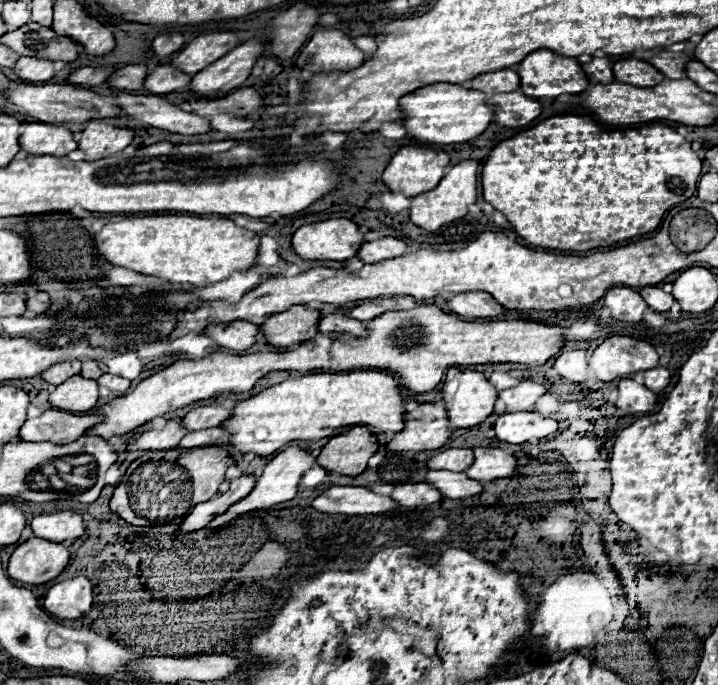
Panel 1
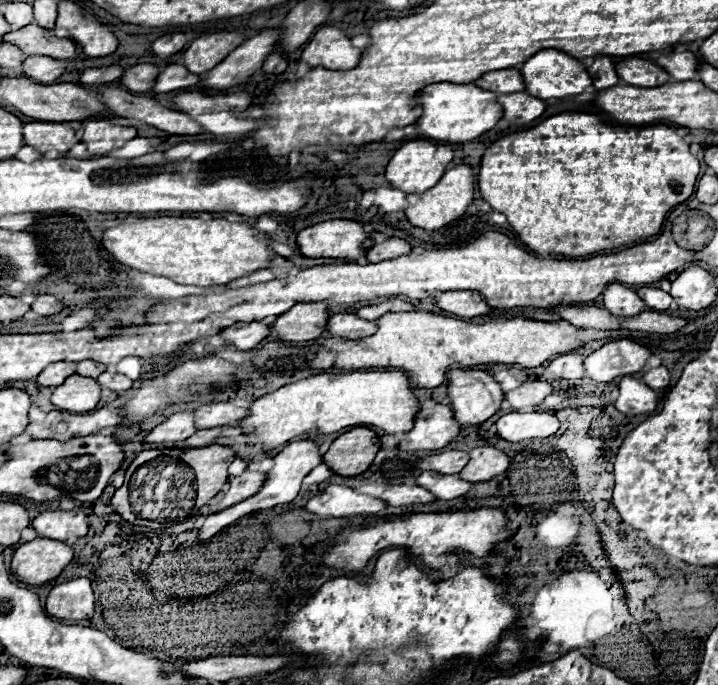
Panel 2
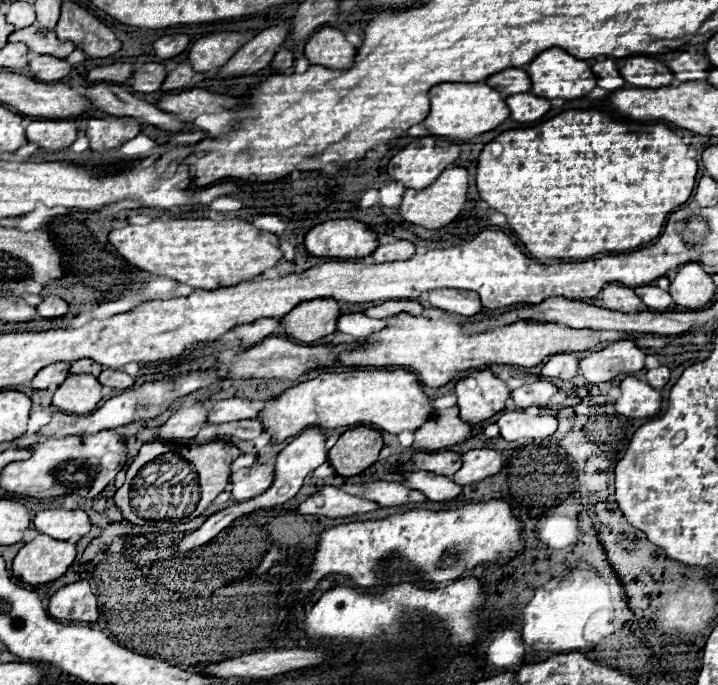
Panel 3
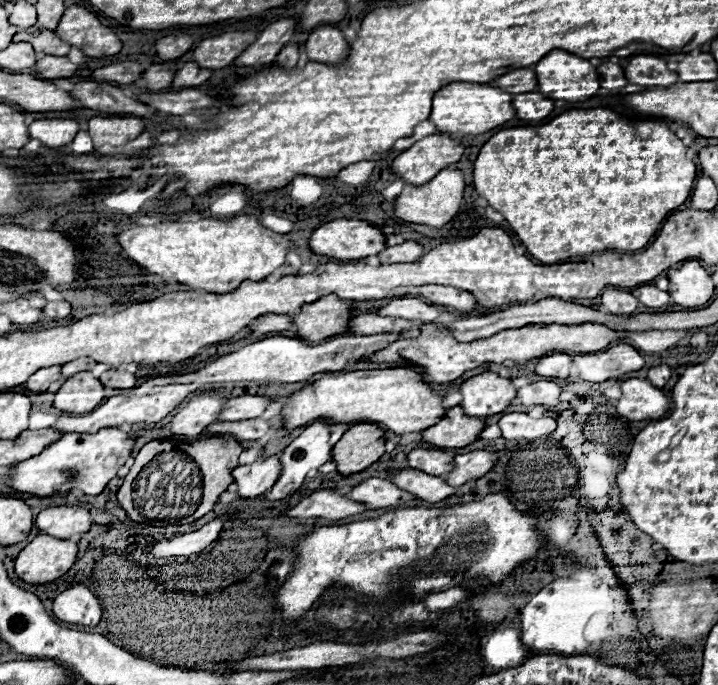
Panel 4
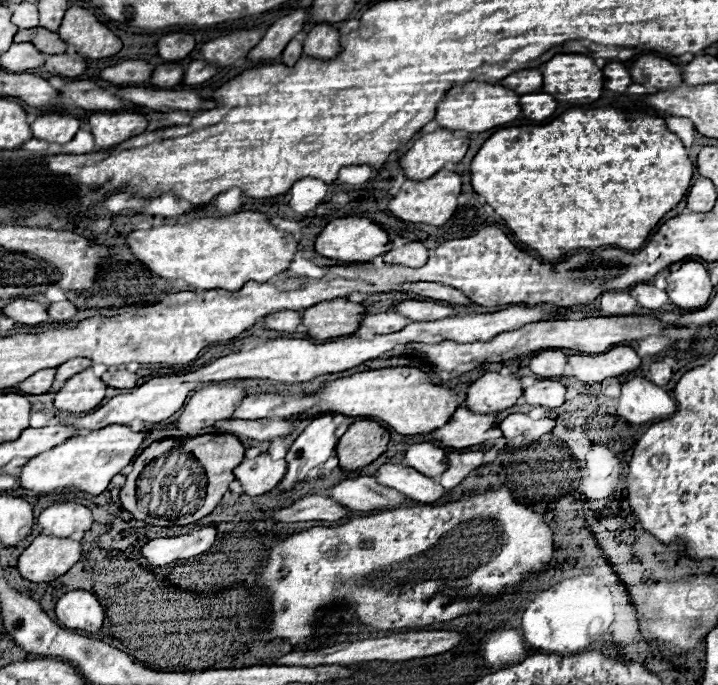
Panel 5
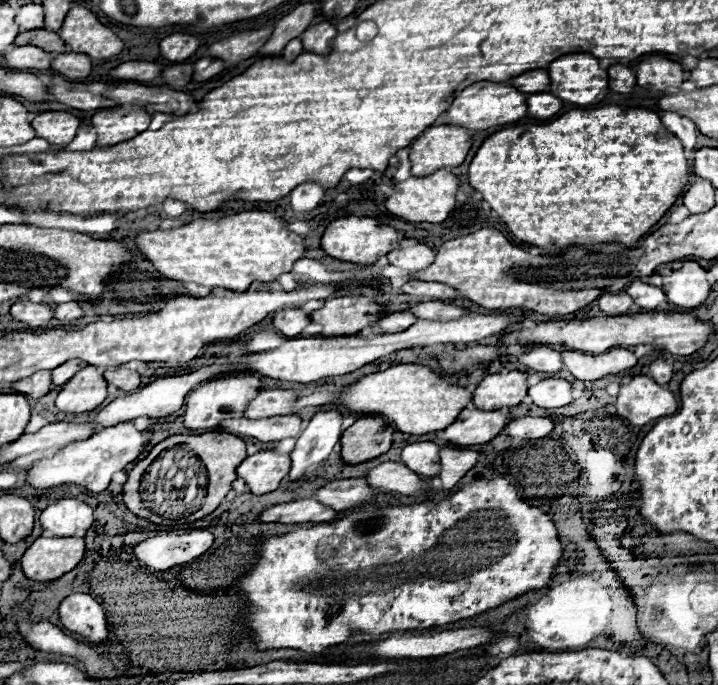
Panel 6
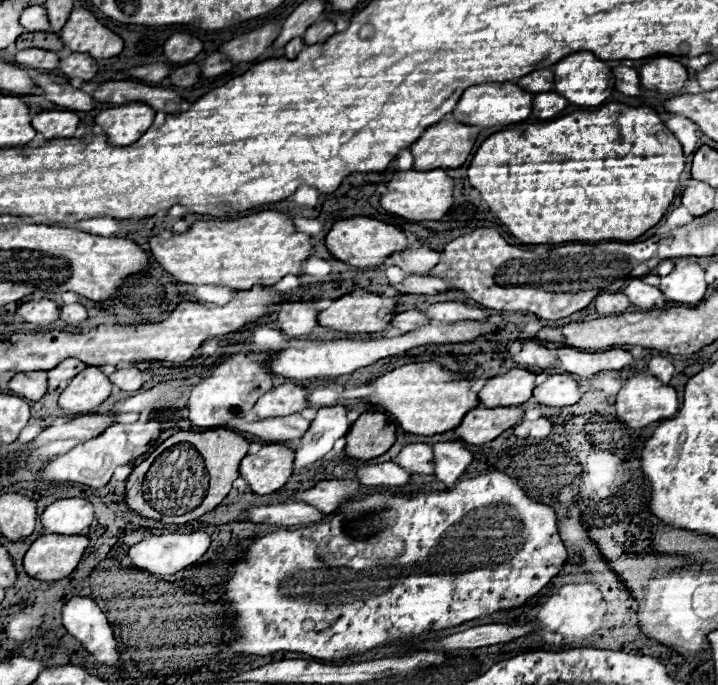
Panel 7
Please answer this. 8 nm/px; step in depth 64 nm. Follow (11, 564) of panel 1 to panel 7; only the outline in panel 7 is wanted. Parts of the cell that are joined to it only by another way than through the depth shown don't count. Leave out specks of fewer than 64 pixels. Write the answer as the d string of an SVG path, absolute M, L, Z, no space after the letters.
M40 536L24 556L24 570L36 580L66 578L88 548L88 536Z

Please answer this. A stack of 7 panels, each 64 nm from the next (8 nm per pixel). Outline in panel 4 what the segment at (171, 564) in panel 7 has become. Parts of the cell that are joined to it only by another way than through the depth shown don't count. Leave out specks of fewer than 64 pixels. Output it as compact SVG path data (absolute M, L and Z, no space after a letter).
M224 514L224 516L218 516L214 518L212 522L204 524L200 530L196 532L190 532L190 534L182 534L178 538L172 538L172 540L160 540L156 542L150 552L156 556L156 558L170 558L170 556L190 556L190 554L200 554L206 546L210 546L226 520L230 520L232 514Z

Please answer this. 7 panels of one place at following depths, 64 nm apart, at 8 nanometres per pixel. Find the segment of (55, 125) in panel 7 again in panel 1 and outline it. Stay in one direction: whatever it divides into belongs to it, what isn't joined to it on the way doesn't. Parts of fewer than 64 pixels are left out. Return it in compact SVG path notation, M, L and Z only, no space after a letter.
M32 122L24 126L24 132L18 140L20 148L28 154L50 154L64 158L72 150L78 148L78 144L72 138L72 132L64 126L56 124L44 124L44 122Z

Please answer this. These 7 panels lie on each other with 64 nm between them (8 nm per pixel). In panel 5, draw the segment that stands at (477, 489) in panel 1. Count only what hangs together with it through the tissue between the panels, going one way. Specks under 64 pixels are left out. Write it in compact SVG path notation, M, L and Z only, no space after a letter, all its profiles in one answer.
M384 464L384 466L380 466L376 478L380 484L390 486L390 488L402 492L404 496L418 500L418 502L426 502L426 504L436 502L438 498L442 498L446 494L442 484L436 484L430 476L424 476L418 470L408 468L408 466Z

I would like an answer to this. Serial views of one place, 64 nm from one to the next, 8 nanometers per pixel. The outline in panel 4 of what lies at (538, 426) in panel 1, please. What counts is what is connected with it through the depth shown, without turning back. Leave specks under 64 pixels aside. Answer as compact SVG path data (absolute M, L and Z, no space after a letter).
M510 412L498 420L502 438L506 440L538 440L556 430L554 418L530 418L524 412Z

